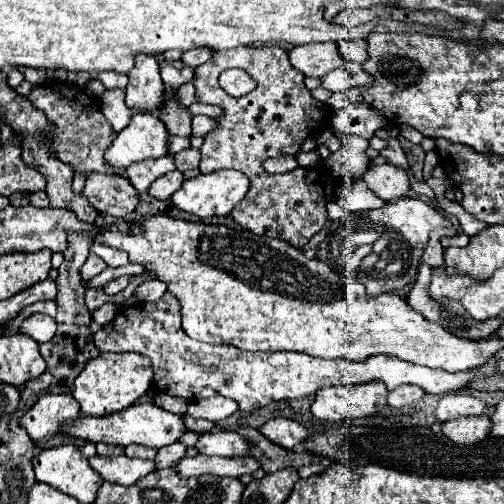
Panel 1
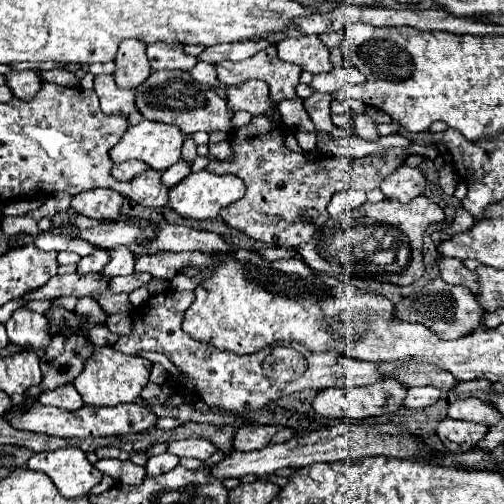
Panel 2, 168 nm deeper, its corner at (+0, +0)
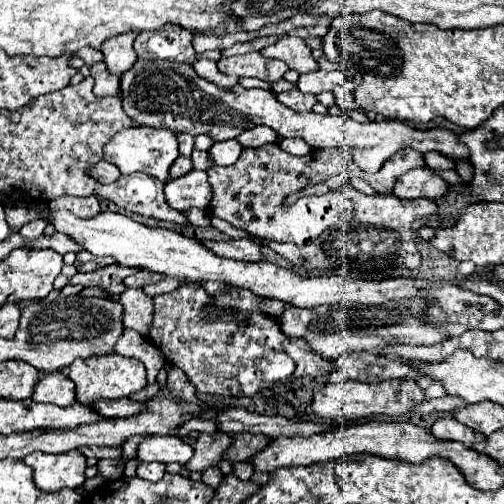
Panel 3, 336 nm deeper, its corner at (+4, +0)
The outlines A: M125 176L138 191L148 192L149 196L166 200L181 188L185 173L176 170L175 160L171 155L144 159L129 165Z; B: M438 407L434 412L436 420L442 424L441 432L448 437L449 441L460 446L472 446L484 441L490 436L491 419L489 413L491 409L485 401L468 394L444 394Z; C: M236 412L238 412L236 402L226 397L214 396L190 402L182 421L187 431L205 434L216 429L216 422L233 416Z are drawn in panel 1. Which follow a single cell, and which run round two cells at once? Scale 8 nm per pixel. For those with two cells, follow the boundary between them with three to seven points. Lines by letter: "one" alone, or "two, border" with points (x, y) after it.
A: two, border (175, 170), (170, 170), (159, 176), (148, 187), (148, 191)
B: two, border (488, 415), (461, 416), (445, 420), (441, 423)
C: two, border (187, 414), (210, 420), (215, 424)

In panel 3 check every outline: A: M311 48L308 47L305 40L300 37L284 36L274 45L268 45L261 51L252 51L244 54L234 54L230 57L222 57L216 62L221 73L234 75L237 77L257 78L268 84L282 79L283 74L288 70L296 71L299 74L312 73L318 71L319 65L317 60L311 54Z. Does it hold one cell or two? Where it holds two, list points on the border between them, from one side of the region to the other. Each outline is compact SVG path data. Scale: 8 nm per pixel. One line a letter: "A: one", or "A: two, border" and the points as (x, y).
A: two, border (257, 52), (268, 58), (277, 56), (289, 69)

